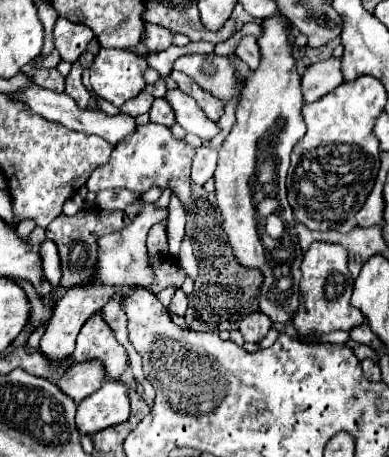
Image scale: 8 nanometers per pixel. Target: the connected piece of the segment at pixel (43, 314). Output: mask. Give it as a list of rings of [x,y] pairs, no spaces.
[[[17,282],[17,284],[23,286],[23,290],[27,292],[27,298],[31,300],[31,320],[33,320],[35,328],[41,326],[45,320],[51,318],[51,308],[43,304],[43,300],[31,290],[31,286],[27,286],[27,282]]]

